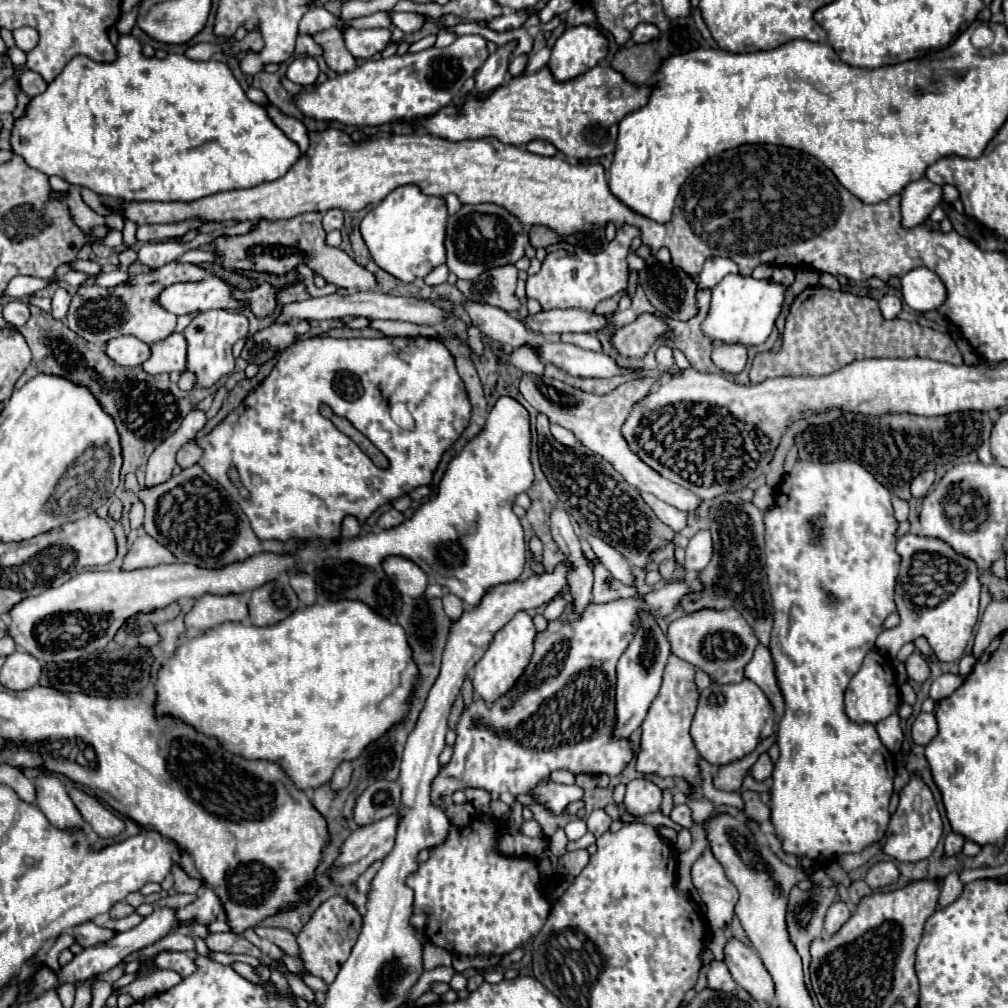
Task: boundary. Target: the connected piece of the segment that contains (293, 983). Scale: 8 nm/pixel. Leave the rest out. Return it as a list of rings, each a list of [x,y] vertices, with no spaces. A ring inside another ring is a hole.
[[[288,974],[288,982],[290,982],[290,988],[294,990],[294,994],[296,996],[300,996],[300,998],[304,998],[306,1002],[312,1002],[314,1000],[314,992],[298,978],[298,976],[294,976],[294,974]]]

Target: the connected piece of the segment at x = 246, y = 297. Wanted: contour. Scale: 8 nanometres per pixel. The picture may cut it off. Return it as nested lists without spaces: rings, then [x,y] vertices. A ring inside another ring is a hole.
[[[262,284],[254,290],[232,290],[232,298],[248,302],[248,308],[258,316],[258,318],[266,318],[276,310],[276,302],[274,302],[274,294],[276,290],[270,284]]]

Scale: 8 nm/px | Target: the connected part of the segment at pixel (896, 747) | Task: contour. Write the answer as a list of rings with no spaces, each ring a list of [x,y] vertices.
[[[892,714],[890,718],[882,720],[876,724],[876,732],[882,740],[882,744],[892,752],[892,754],[898,754],[900,752],[900,746],[902,746],[902,728],[900,728],[900,718],[898,714]]]

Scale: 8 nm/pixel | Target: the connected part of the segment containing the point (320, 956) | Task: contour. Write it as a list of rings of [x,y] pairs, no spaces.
[[[334,896],[328,902],[324,902],[298,936],[300,946],[298,956],[304,964],[304,970],[312,976],[322,978],[326,984],[334,982],[342,962],[346,962],[346,958],[350,956],[350,950],[360,934],[360,928],[362,928],[360,912],[352,904],[346,904],[344,896]]]

